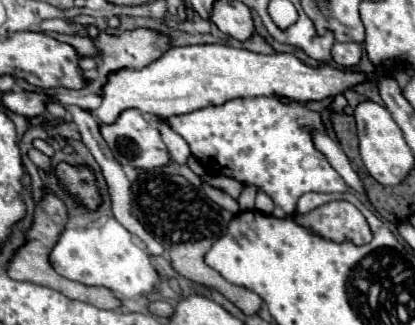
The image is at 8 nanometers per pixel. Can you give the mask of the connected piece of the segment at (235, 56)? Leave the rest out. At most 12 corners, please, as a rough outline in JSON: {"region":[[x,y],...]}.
{"region":[[172,47],[108,73],[96,111],[186,115],[246,97],[322,101],[366,73],[292,53]]}

